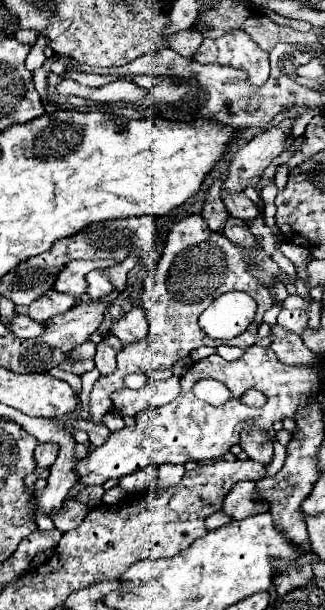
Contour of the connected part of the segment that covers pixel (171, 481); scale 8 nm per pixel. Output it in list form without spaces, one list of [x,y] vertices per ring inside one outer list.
[[[171,464],[171,466],[159,466],[159,475],[157,478],[157,488],[155,492],[161,492],[163,488],[169,488],[169,486],[175,486],[179,484],[179,480],[183,478],[185,474],[185,468],[183,465]]]

